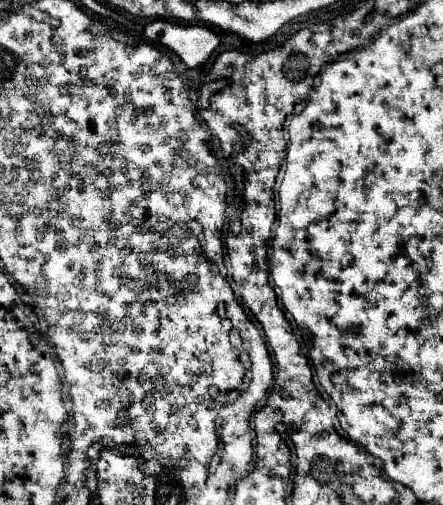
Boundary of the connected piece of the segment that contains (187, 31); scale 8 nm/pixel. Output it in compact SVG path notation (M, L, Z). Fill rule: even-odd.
M163 22L161 38L169 50L173 50L187 68L203 66L213 50L219 46L217 34L207 26L181 26L175 22Z

